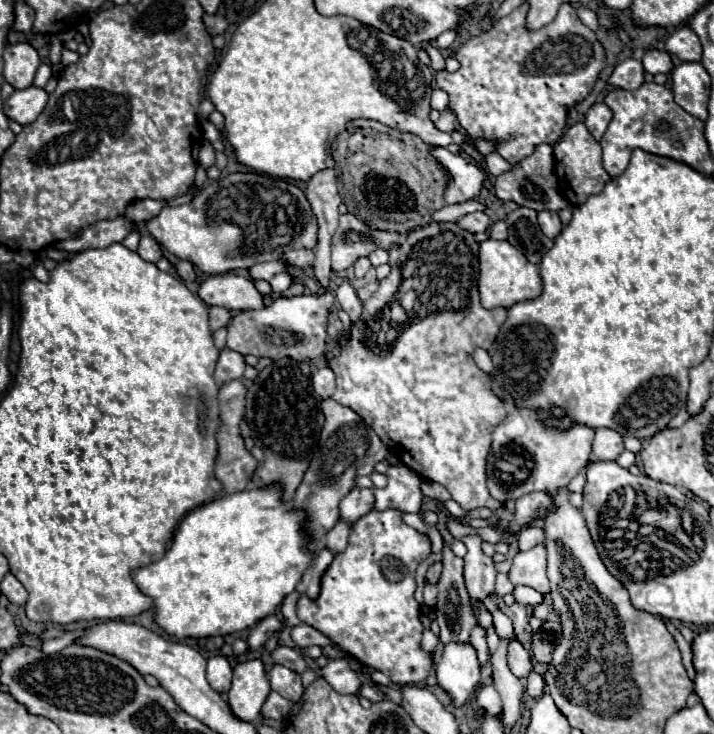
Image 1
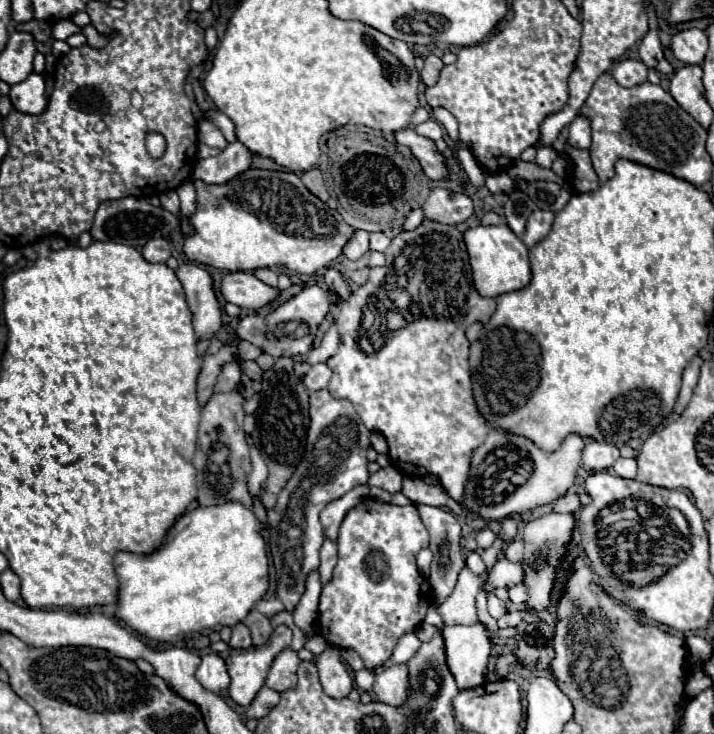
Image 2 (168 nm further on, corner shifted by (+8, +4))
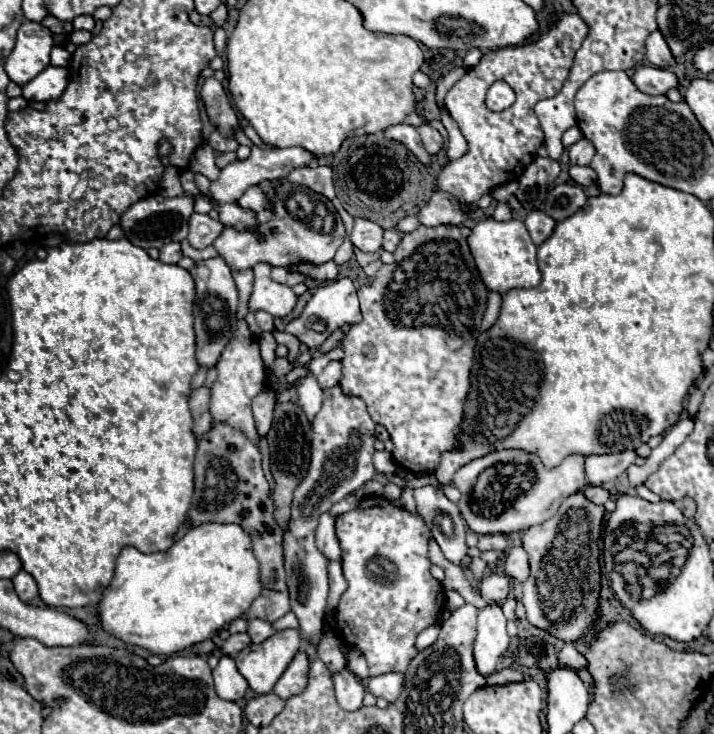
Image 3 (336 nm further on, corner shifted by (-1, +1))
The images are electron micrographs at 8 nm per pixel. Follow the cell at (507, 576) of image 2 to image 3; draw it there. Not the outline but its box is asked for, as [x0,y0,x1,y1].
[480,574,514,602]

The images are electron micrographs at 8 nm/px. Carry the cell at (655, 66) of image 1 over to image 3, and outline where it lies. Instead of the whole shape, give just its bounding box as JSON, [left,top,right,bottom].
[646,30,674,68]

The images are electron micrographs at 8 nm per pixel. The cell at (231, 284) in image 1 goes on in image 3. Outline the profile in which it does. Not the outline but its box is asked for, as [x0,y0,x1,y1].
[248,264,296,318]

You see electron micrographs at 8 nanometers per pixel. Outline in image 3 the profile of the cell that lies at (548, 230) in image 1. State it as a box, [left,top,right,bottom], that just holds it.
[526,212,556,246]

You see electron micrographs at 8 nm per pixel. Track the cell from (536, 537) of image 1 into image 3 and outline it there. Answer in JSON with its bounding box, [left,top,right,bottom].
[504,546,528,582]

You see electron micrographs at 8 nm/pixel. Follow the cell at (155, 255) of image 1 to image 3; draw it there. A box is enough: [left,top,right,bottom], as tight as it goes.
[160,242,182,264]

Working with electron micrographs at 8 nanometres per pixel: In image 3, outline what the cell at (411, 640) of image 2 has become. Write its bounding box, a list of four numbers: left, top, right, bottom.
[416,626,440,650]

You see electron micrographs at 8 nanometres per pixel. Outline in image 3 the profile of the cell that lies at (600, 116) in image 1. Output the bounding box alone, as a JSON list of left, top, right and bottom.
[568,138,596,166]

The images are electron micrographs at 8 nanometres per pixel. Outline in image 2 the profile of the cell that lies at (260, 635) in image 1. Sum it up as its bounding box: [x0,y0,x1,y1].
[229,623,253,649]

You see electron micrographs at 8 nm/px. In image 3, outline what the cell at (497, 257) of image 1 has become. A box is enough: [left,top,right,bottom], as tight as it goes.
[468,218,540,294]

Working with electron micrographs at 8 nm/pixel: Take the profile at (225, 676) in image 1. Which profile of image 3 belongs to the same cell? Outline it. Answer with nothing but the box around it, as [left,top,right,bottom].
[212,656,248,700]

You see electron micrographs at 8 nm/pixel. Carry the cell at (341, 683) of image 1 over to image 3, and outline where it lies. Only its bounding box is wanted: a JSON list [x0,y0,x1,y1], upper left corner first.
[334,668,366,710]

